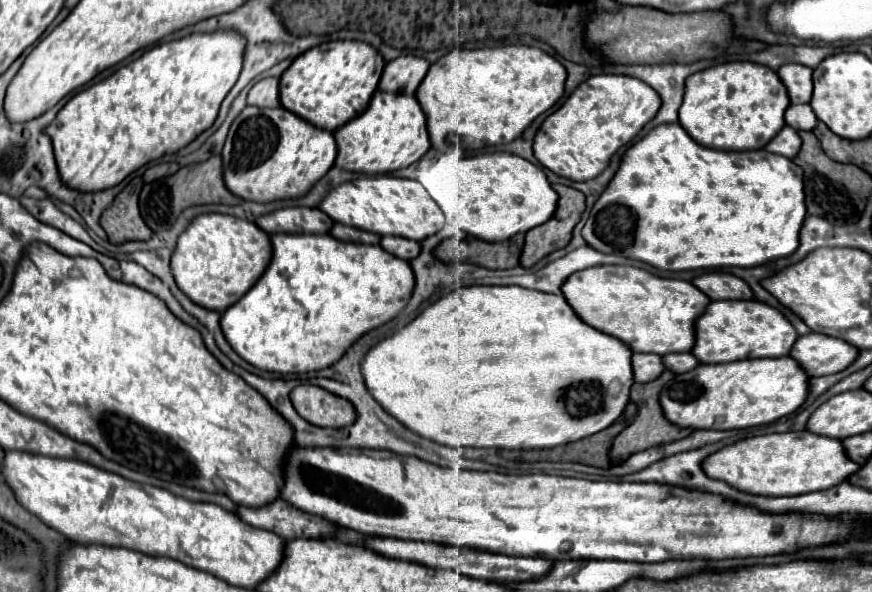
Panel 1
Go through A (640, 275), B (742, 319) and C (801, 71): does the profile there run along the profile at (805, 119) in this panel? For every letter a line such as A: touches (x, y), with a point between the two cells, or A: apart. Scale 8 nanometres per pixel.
A: apart
B: apart
C: touches (800, 103)

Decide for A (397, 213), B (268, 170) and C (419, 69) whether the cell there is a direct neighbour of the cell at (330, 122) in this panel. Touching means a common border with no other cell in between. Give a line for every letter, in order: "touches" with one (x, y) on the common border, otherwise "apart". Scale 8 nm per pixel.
A: apart
B: touches (305, 119)
C: touches (381, 75)

